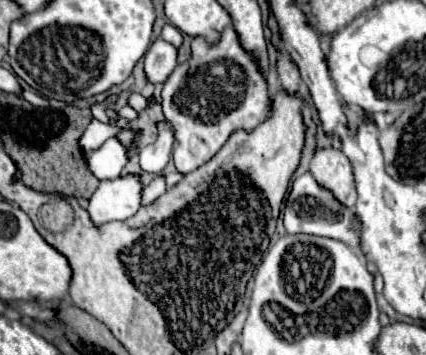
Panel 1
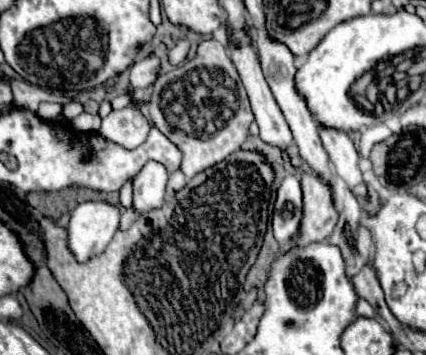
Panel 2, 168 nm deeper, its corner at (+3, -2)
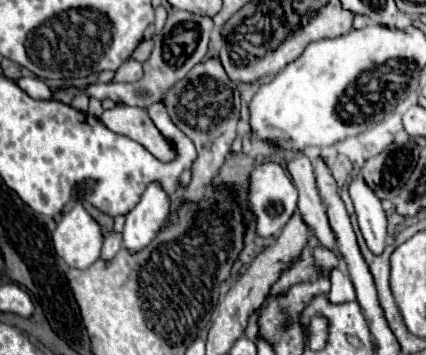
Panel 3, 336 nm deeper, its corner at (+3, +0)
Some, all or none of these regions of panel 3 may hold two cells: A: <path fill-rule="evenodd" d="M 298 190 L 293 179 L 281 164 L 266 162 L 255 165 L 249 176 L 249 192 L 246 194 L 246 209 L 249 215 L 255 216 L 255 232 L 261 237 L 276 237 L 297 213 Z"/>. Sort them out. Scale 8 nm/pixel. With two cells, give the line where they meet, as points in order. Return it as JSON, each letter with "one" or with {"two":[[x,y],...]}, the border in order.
{"A":"one"}

